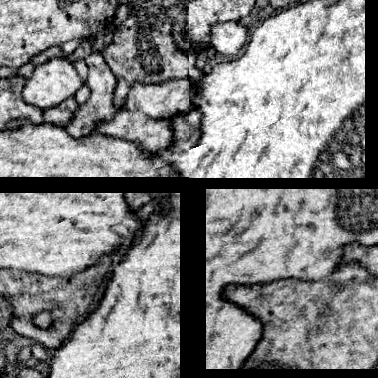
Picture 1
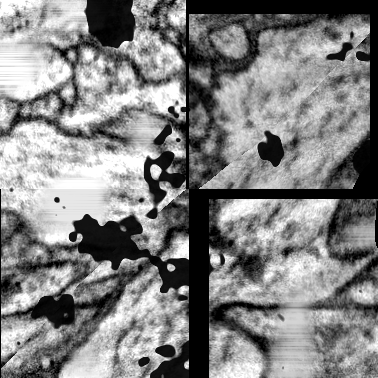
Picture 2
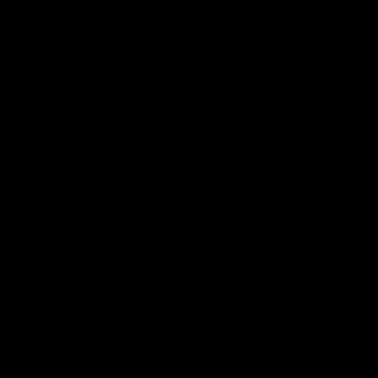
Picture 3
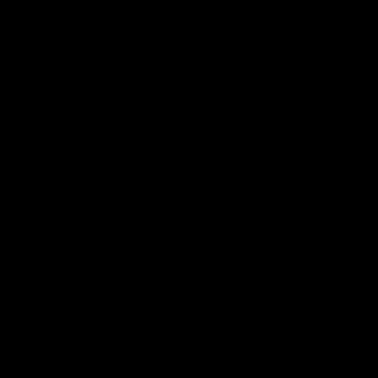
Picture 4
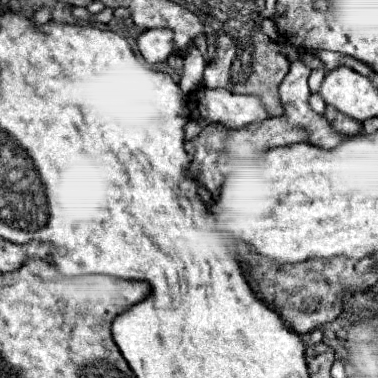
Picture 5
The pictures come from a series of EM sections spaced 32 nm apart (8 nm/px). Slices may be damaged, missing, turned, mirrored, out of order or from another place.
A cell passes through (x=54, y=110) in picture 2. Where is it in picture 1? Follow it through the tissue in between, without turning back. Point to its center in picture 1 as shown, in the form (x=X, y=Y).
(x=63, y=115)

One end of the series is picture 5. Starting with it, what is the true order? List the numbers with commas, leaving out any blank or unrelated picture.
5, 1, 2

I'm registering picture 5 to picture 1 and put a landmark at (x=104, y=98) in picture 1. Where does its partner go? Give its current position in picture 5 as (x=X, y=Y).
(x=291, y=108)

